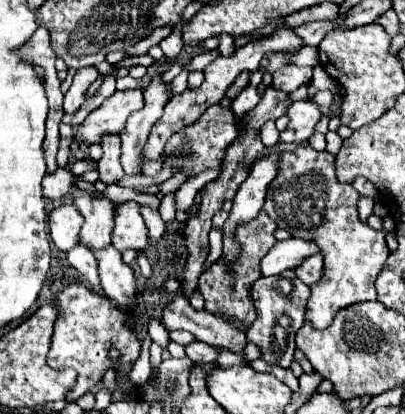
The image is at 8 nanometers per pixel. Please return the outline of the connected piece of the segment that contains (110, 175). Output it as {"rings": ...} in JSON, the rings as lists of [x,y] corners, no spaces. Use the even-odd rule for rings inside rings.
{"rings":[[[110,134],[104,136],[102,150],[104,156],[98,160],[98,176],[106,186],[110,186],[124,176],[120,164],[120,136],[110,136]]]}

